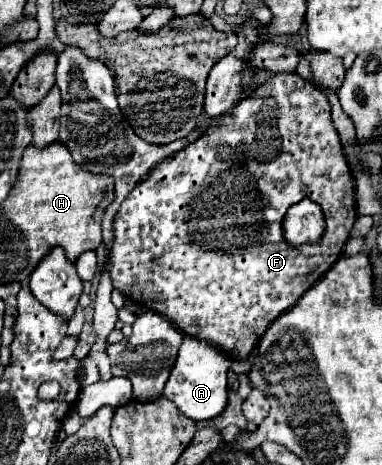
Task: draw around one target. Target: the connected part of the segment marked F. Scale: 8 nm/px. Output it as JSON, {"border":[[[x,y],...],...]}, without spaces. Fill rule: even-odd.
{"border":[[[276,74],[276,76],[270,76],[266,84],[258,86],[248,98],[244,98],[234,108],[234,112],[222,120],[222,126],[216,126],[216,130],[212,130],[212,134],[208,132],[200,140],[188,144],[178,154],[162,160],[154,170],[150,170],[148,178],[142,180],[128,194],[128,198],[122,202],[122,206],[120,206],[120,210],[116,214],[116,222],[114,222],[114,230],[112,230],[114,232],[114,242],[112,242],[112,250],[108,250],[108,262],[112,262],[112,266],[108,266],[108,272],[110,272],[110,278],[112,278],[112,286],[116,290],[120,290],[136,306],[144,306],[148,310],[154,310],[154,312],[166,316],[184,334],[188,334],[192,338],[212,342],[214,346],[220,346],[234,360],[248,360],[250,350],[264,336],[266,328],[280,314],[284,314],[288,308],[292,308],[298,302],[298,298],[310,286],[314,286],[316,280],[320,280],[334,266],[334,262],[342,256],[344,244],[350,238],[350,230],[352,230],[354,222],[356,222],[354,178],[352,178],[352,172],[348,168],[348,160],[344,156],[344,148],[340,144],[338,130],[336,130],[336,126],[332,122],[330,102],[326,100],[326,94],[322,90],[318,90],[312,82],[300,78],[298,74]],[[302,198],[310,198],[312,202],[316,202],[322,208],[326,226],[324,226],[322,238],[316,244],[304,244],[304,246],[294,248],[284,238],[282,220],[284,220],[286,210],[292,204],[298,204]]]}

